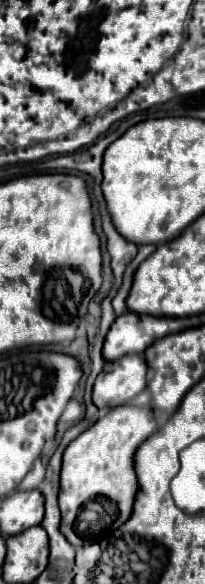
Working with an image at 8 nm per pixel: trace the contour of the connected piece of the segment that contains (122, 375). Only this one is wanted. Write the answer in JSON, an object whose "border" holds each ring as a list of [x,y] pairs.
{"border":[[[124,356],[108,362],[92,388],[92,402],[104,414],[110,408],[128,404],[146,388],[146,362],[140,356]]]}

